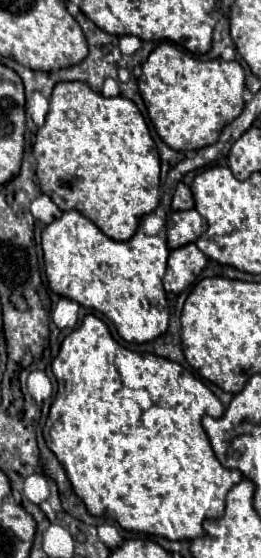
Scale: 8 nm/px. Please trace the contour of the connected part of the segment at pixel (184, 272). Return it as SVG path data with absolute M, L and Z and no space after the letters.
M188 244L170 252L167 270L163 277L163 287L166 292L180 294L188 286L196 282L200 272L204 270L208 258L198 250L196 244Z

